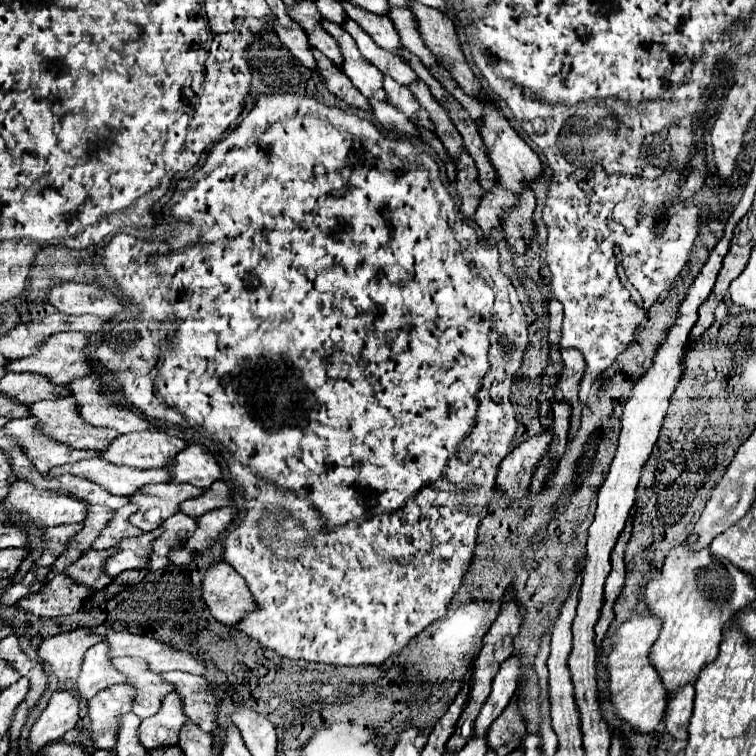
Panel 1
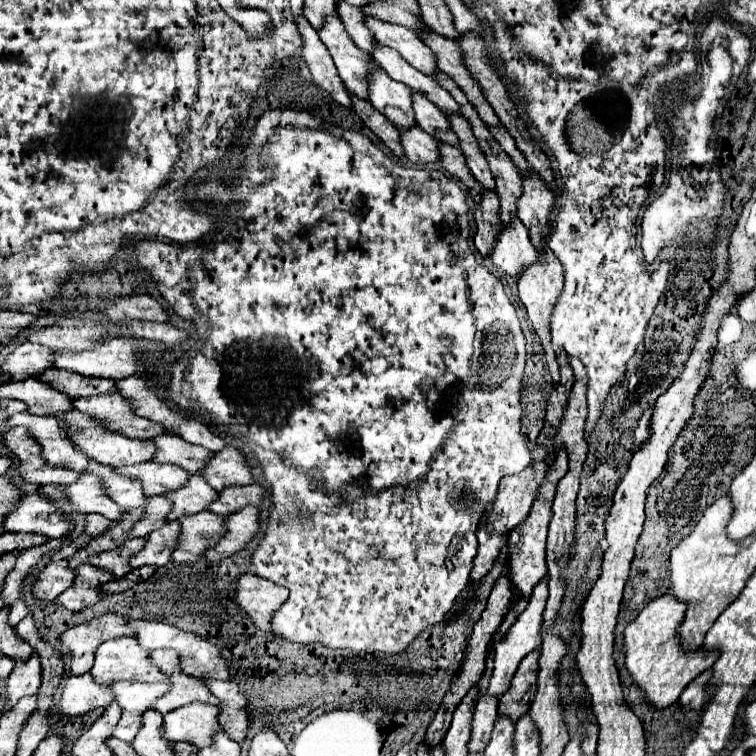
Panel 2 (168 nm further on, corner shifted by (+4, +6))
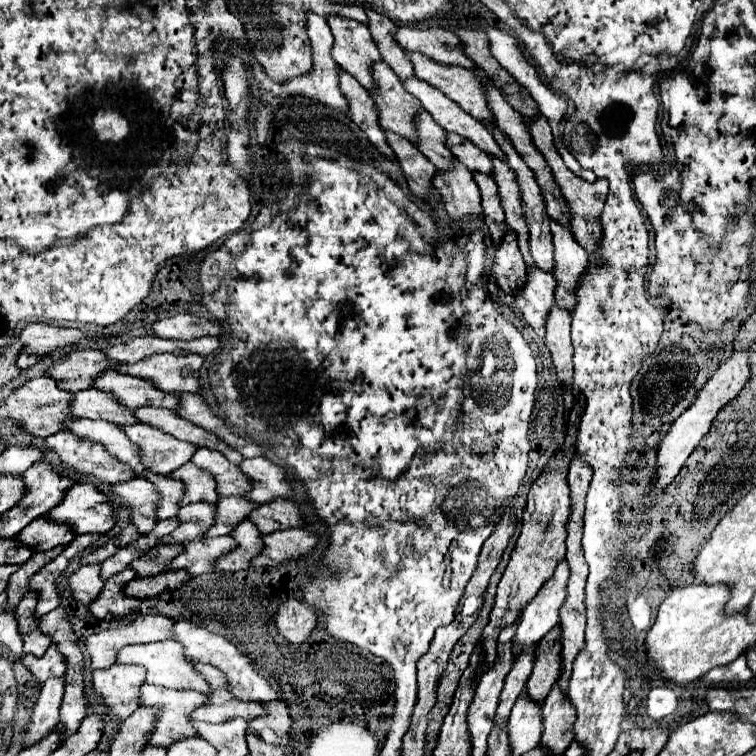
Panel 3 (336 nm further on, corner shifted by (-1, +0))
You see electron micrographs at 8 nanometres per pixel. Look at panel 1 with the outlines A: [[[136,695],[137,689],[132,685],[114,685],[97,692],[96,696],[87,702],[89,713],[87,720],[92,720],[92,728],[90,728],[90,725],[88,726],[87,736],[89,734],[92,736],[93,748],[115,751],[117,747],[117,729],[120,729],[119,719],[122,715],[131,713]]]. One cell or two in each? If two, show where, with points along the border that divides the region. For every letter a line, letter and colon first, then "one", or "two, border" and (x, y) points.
A: one

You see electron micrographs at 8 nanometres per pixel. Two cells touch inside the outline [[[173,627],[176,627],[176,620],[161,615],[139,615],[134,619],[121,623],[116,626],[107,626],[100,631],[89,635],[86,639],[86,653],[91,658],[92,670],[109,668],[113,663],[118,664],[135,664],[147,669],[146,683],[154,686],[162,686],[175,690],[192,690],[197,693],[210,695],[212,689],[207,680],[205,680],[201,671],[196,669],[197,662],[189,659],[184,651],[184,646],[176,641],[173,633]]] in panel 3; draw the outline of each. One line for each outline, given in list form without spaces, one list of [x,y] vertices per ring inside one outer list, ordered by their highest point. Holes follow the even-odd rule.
[[[139,615],[116,626],[107,626],[89,635],[86,653],[91,658],[92,670],[109,668],[117,655],[128,645],[174,640],[176,620],[161,615]]]
[[[175,638],[174,640],[125,646],[118,653],[116,663],[135,664],[145,667],[147,669],[147,684],[175,690],[192,690],[206,695],[212,693],[208,681],[205,680],[201,671],[196,669],[197,662],[186,656],[184,646],[177,642]]]

